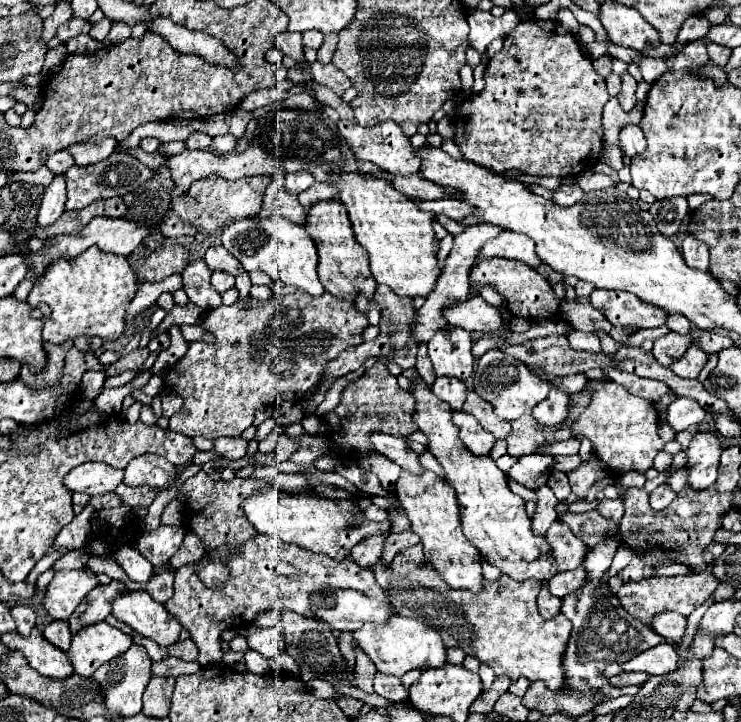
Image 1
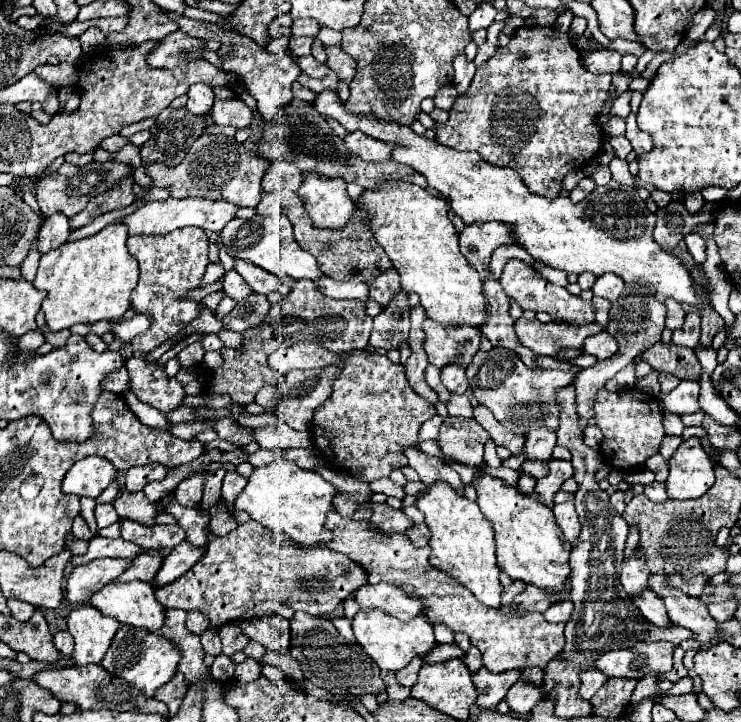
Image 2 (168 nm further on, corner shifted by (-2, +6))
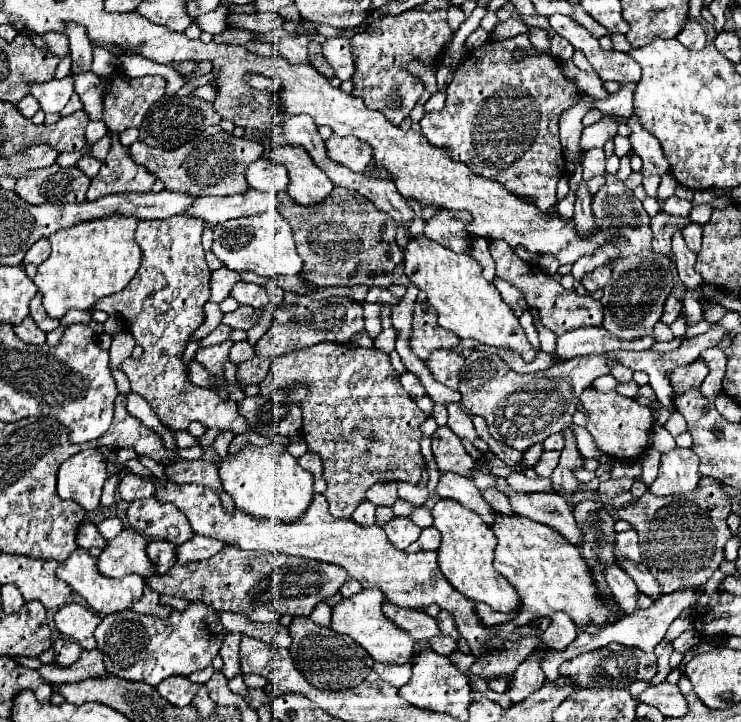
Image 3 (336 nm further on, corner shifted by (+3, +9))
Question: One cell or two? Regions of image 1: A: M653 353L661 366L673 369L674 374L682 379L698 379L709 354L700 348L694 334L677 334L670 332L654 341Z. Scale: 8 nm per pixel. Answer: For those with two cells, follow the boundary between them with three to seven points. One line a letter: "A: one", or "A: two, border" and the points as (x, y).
A: two, border (695, 339), (688, 346), (685, 354), (669, 367)

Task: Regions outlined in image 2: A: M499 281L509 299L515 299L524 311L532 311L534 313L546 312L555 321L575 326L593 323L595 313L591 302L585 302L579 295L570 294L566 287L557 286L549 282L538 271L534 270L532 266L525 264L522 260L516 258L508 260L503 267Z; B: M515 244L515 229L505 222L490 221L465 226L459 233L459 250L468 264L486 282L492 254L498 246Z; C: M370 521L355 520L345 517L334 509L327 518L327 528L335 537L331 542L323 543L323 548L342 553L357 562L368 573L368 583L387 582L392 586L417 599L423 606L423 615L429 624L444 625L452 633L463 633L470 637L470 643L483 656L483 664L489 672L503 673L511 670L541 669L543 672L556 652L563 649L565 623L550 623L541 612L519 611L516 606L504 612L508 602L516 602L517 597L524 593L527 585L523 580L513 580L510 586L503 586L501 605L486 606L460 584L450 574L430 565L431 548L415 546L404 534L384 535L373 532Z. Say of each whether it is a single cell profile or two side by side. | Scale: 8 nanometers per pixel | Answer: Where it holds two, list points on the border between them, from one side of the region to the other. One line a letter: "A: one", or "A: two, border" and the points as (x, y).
A: one
B: one
C: one

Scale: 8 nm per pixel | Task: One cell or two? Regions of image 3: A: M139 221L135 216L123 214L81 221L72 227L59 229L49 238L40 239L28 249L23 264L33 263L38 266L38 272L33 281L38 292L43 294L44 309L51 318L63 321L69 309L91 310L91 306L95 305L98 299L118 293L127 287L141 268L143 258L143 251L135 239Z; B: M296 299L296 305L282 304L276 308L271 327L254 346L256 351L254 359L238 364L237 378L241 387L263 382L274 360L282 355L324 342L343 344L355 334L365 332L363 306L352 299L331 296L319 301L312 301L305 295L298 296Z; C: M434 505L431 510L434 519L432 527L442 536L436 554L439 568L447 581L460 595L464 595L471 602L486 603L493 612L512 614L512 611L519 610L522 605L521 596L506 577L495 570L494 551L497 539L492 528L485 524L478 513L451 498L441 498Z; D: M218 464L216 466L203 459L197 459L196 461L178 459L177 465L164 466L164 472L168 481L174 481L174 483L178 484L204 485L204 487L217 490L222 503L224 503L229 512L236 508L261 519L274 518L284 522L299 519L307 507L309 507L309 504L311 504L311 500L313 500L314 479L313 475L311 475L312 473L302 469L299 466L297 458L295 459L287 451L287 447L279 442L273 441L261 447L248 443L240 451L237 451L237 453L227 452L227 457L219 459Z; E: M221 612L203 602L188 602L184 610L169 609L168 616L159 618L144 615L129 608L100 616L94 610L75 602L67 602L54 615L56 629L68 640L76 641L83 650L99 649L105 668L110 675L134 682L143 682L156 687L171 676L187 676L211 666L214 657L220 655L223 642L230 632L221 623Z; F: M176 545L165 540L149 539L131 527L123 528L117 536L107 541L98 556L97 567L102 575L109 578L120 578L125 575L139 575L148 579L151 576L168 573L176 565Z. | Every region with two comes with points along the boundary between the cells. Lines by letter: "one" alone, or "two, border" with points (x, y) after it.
A: two, border (48, 238), (51, 250), (48, 256), (37, 265)
B: one
C: one
D: two, border (218, 466), (217, 472), (220, 485), (235, 507)
E: two, border (102, 616), (93, 631), (96, 648)
F: two, border (150, 539), (146, 546), (146, 552), (157, 573)

